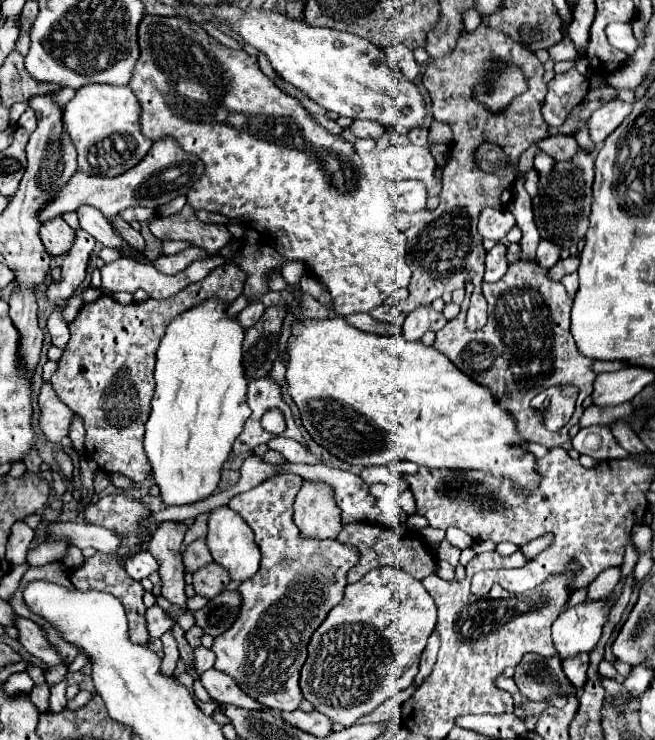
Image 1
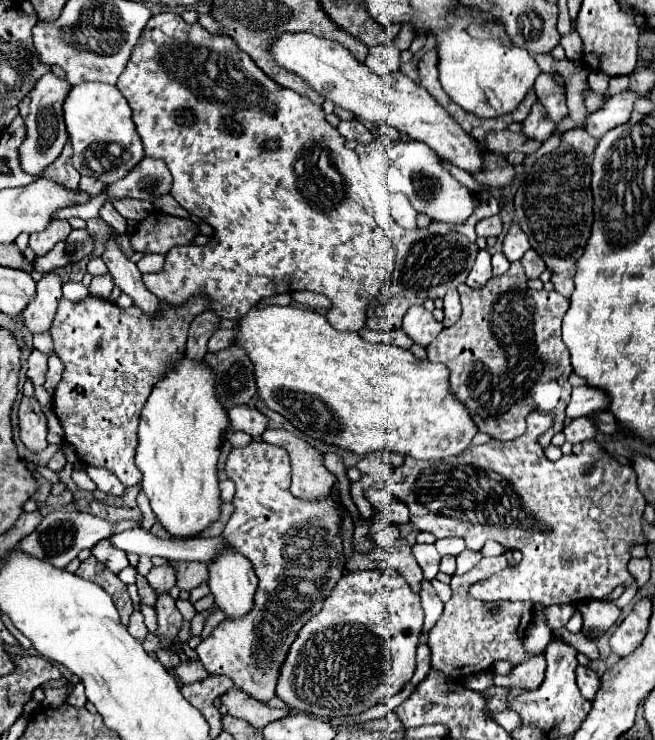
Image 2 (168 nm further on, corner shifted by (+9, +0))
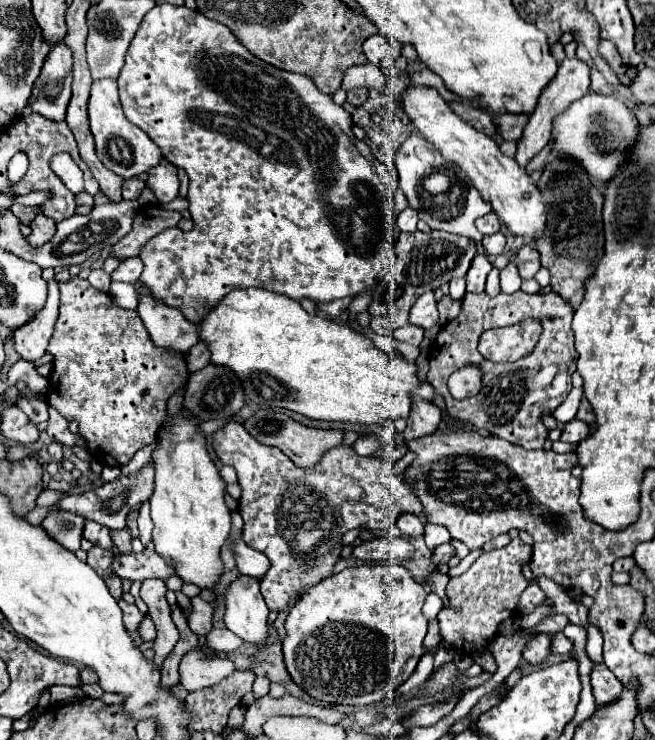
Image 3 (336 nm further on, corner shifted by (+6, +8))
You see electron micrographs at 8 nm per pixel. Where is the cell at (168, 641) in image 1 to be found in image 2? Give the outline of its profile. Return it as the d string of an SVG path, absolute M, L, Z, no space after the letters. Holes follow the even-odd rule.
M141 603L141 609L139 609L139 611L143 613L143 621L145 621L149 633L153 633L155 627L157 627L157 623L155 623L155 609L149 607L149 605L143 605L143 603Z

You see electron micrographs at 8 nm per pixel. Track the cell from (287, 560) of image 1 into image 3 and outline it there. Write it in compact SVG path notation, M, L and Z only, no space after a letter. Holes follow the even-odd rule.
M232 421L224 429L212 435L212 445L224 465L232 465L238 475L238 483L242 487L240 499L240 515L244 519L244 541L248 547L262 551L270 559L270 571L260 580L260 591L270 611L284 611L298 597L300 591L308 591L332 575L336 563L342 559L342 535L354 527L366 527L370 531L390 529L400 513L420 515L422 505L416 499L414 491L404 483L404 475L392 475L390 463L380 463L376 457L358 457L352 447L334 447L330 449L322 461L312 469L296 467L288 455L278 451L278 447L270 447L258 443L244 425Z

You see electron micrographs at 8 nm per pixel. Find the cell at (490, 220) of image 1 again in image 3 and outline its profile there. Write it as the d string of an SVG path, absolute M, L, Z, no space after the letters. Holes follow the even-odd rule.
M488 213L482 219L478 219L476 221L476 227L478 227L478 231L482 235L492 235L492 233L500 231L500 223L498 223L498 217L494 213Z

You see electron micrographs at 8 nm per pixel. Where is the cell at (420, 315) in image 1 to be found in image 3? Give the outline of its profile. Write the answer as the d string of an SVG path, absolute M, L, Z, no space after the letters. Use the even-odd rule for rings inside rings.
M424 293L418 297L418 301L410 309L410 323L418 325L422 329L432 329L438 325L438 309L436 309L436 299L434 293Z

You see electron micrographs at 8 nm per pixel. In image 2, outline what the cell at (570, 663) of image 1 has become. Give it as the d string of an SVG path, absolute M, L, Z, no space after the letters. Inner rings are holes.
M579 665L577 667L577 683L579 683L579 689L581 689L583 697L593 701L597 691L599 691L599 675L593 669Z

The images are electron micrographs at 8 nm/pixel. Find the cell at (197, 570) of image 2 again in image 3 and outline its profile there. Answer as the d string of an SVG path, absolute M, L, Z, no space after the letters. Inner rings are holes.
M146 549L144 553L134 553L134 555L116 555L112 569L122 579L132 579L132 581L144 581L148 577L168 579L176 575L174 567L170 567L170 563L166 563L154 549Z

